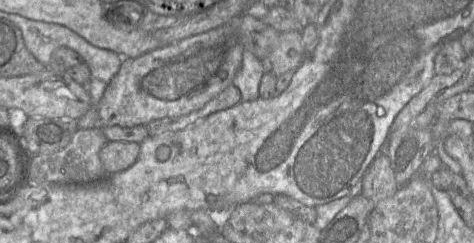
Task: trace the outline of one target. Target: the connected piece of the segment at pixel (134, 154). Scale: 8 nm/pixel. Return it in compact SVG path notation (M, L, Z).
M108 141L100 150L100 159L108 174L124 171L138 159L140 145L136 142Z

